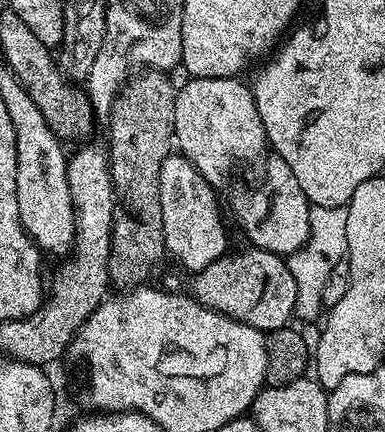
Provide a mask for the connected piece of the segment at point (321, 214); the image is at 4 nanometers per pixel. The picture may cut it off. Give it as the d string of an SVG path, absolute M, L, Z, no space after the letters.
M310 205L309 215L311 232L307 244L303 244L303 248L299 248L287 258L291 276L295 276L295 315L305 322L322 317L323 288L327 285L327 276L331 276L331 268L335 268L335 264L339 264L339 260L349 252L345 207Z

